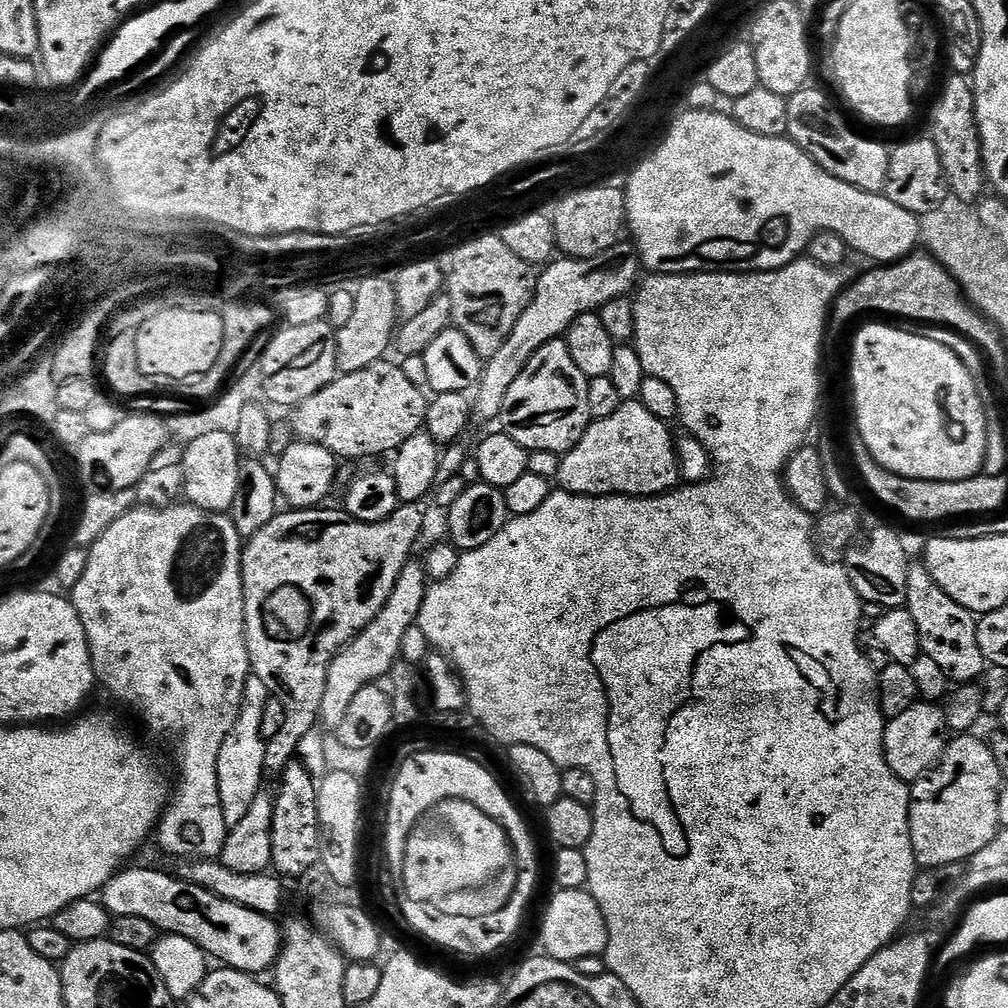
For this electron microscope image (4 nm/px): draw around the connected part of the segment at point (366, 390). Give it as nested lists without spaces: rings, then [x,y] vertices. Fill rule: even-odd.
[[[383,360],[362,370],[337,375],[314,398],[296,405],[290,423],[299,439],[321,444],[337,458],[358,460],[362,456],[389,455],[424,428],[429,401],[424,394],[407,378],[401,365]]]

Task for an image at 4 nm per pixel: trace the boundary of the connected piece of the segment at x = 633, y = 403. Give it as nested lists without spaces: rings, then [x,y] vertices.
[[[639,399],[629,400],[621,403],[618,410],[614,410],[614,414],[610,414],[610,418],[602,418],[601,420],[593,420],[588,428],[582,434],[582,438],[572,449],[563,453],[560,462],[560,474],[558,484],[565,492],[576,492],[580,496],[660,496],[663,492],[671,492],[673,488],[681,483],[680,462],[676,454],[676,442],[674,432],[671,432],[646,405],[640,404]]]

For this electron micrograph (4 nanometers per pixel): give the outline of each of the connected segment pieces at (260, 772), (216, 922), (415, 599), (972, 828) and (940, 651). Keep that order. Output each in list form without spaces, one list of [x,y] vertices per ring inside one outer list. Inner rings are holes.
[[[249,679],[238,722],[234,722],[234,730],[226,734],[226,742],[222,742],[222,754],[218,754],[218,794],[222,798],[222,814],[226,818],[228,829],[238,826],[240,819],[249,812],[254,798],[262,791],[263,784],[260,783],[266,779],[266,742],[262,738],[262,714],[266,711],[266,702],[269,698],[270,689],[265,681]]]
[[[125,867],[102,889],[102,903],[113,917],[146,918],[161,933],[190,938],[205,956],[223,967],[239,972],[261,974],[273,967],[280,957],[282,928],[270,916],[256,913],[246,906],[227,901],[202,886],[189,883],[179,875],[167,876],[156,868]]]
[[[416,558],[409,560],[406,566],[402,566],[402,574],[398,574],[398,582],[394,582],[394,590],[390,590],[390,598],[386,598],[386,606],[382,606],[382,610],[374,618],[374,622],[370,622],[370,626],[366,626],[360,631],[332,659],[330,670],[326,674],[326,694],[322,694],[322,706],[320,707],[319,723],[321,725],[325,724],[325,726],[323,725],[325,729],[335,730],[339,726],[339,723],[342,722],[342,718],[346,714],[346,710],[350,707],[350,702],[357,697],[358,692],[363,687],[375,685],[377,682],[383,681],[383,676],[385,679],[391,673],[393,666],[401,659],[402,638],[405,637],[406,630],[410,629],[420,619],[422,602],[426,598],[429,587],[430,577],[425,565]]]
[[[960,734],[949,743],[944,749],[944,756],[937,762],[934,768],[931,768],[921,780],[915,781],[911,785],[912,805],[910,806],[910,838],[914,846],[914,858],[917,865],[921,869],[925,868],[941,868],[947,864],[964,864],[972,859],[974,854],[978,854],[978,850],[982,850],[982,846],[990,846],[990,842],[996,837],[997,832],[1001,831],[1000,819],[998,818],[998,798],[1002,787],[1002,777],[998,770],[998,762],[994,762],[994,754],[991,747],[987,743],[984,744],[976,737],[976,734]]]
[[[913,563],[908,569],[906,607],[918,626],[921,653],[934,658],[934,662],[946,670],[949,681],[957,685],[970,684],[985,675],[986,661],[978,646],[977,617],[970,610],[958,606],[958,602],[954,602],[954,598],[950,598],[950,594],[946,594],[938,582],[934,582],[923,563]]]

